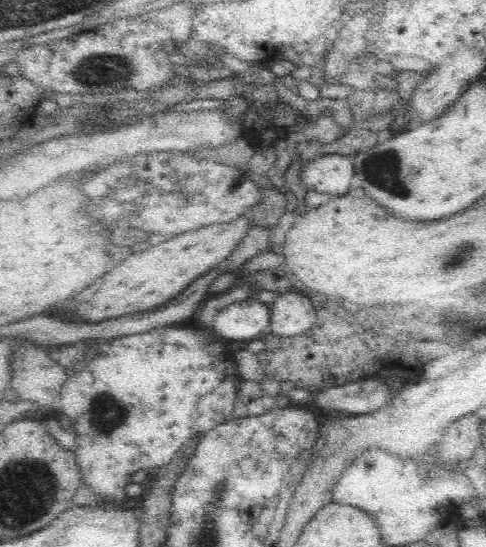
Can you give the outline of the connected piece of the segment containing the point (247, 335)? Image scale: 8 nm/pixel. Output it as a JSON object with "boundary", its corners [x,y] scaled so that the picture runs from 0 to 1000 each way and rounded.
{"boundary":[[[525,545],[463,559],[444,574],[438,603],[459,623],[479,629],[531,625],[543,611],[556,607],[558,563]]]}

